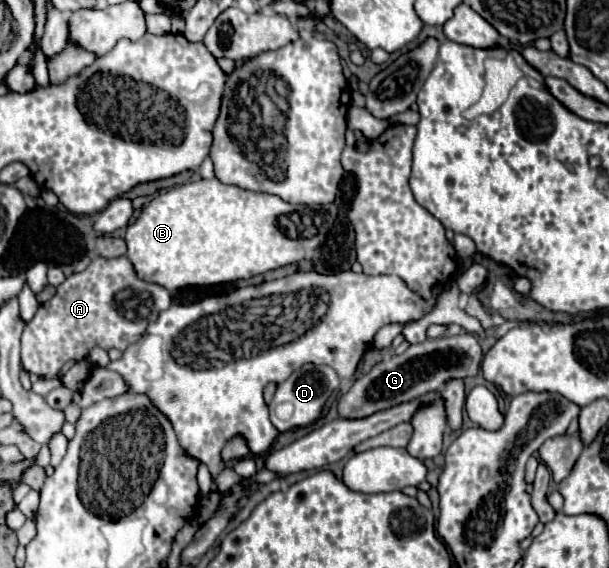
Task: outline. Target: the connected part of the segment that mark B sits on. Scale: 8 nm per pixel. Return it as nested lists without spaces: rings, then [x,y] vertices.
[[[199,179],[161,191],[141,209],[135,223],[125,231],[127,259],[133,263],[139,279],[145,279],[145,283],[157,283],[167,291],[177,291],[187,285],[219,285],[249,279],[305,259],[309,249],[315,249],[325,241],[335,219],[337,207],[333,203],[315,211],[303,205],[285,203],[277,195],[225,185],[219,179]]]

